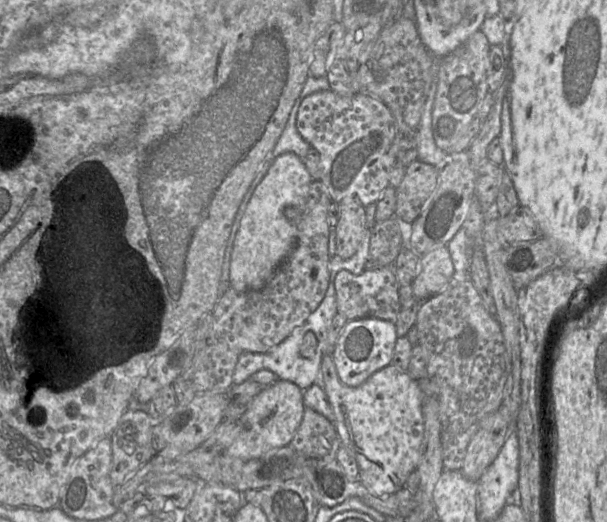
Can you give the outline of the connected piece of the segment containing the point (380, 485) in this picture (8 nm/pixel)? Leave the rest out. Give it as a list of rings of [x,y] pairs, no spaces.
[[[327,354],[322,357],[320,378],[335,415],[335,427],[341,445],[357,461],[359,481],[375,496],[389,496],[405,487],[404,484],[409,475],[419,463],[424,432],[422,391],[418,382],[407,371],[390,364],[374,372],[361,385],[349,387],[341,382],[332,355]]]

